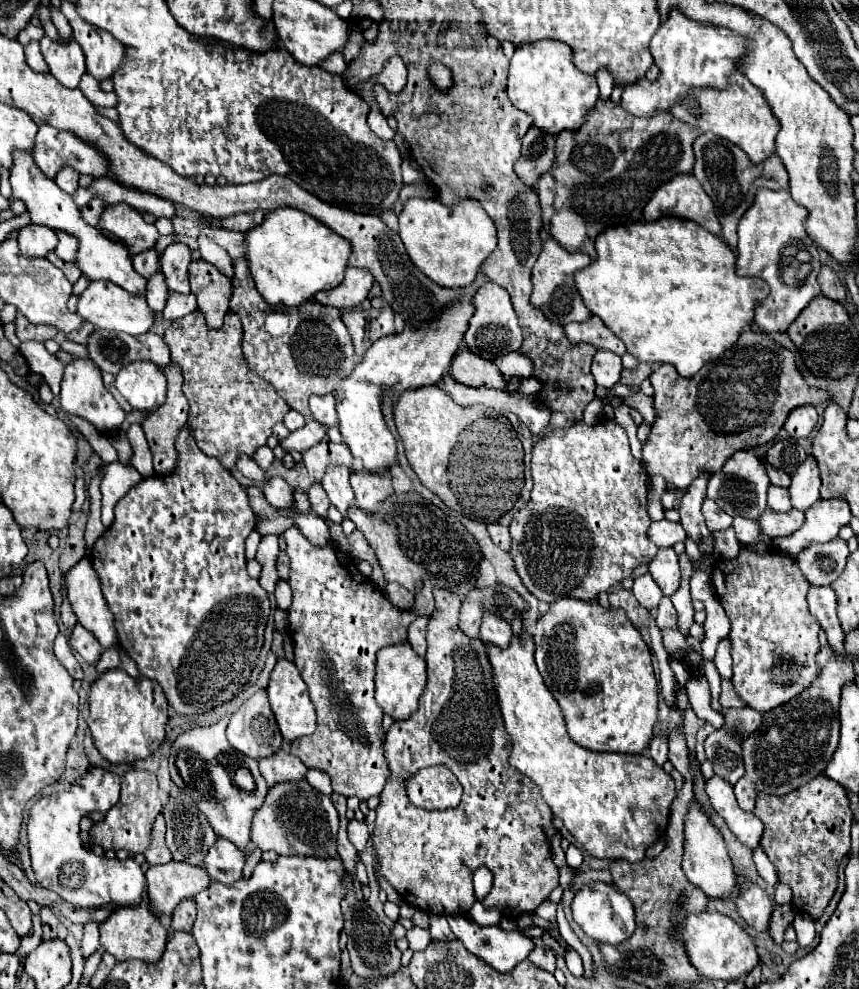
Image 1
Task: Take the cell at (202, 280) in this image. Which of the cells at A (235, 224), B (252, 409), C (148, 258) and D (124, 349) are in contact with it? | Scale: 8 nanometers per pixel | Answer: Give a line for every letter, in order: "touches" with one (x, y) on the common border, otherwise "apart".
A: apart
B: touches (206, 322)
C: apart
D: apart

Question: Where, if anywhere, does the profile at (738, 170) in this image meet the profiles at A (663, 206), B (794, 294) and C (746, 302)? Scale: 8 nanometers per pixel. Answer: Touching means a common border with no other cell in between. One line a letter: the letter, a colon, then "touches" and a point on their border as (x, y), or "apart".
A: touches (710, 201)
B: touches (750, 206)
C: touches (726, 244)

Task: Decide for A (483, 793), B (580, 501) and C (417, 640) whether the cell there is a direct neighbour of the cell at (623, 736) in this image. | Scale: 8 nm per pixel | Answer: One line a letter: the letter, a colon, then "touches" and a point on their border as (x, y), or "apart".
A: apart
B: touches (573, 598)
C: apart

